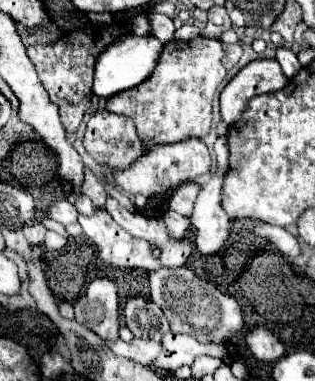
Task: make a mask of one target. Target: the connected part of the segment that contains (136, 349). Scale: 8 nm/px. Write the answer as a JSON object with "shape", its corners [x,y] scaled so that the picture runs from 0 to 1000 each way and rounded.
{"shape":[[[371,890],[359,900],[340,900],[365,932],[390,932],[403,942],[422,942],[448,958],[479,953],[505,927],[511,927],[511,900],[498,895],[454,895],[454,890],[422,890],[410,900]]]}

